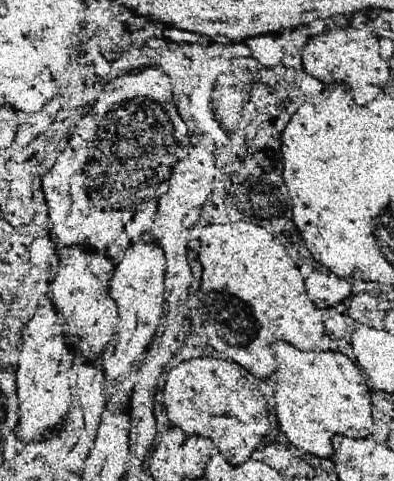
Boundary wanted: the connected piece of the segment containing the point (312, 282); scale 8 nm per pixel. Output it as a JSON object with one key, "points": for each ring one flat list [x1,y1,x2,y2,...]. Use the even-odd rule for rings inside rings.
{"points":[[311,271,303,279,303,287,311,303,315,303,315,307,319,309,333,305,351,293,351,285,345,279,321,271]]}

